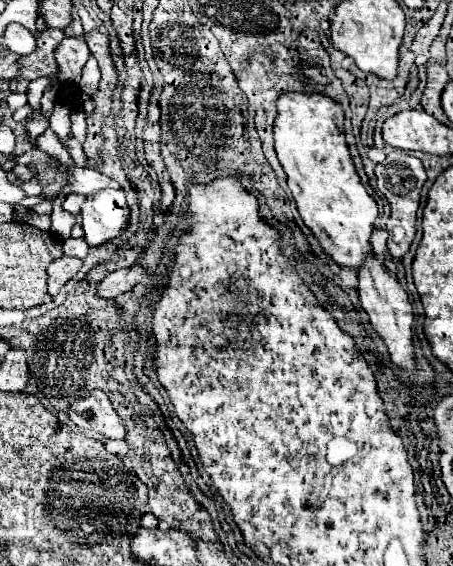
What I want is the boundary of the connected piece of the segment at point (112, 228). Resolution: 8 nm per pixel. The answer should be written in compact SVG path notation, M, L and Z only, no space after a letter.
M106 188L98 194L90 194L78 212L88 246L98 246L120 236L128 224L128 214L130 210L122 190Z

